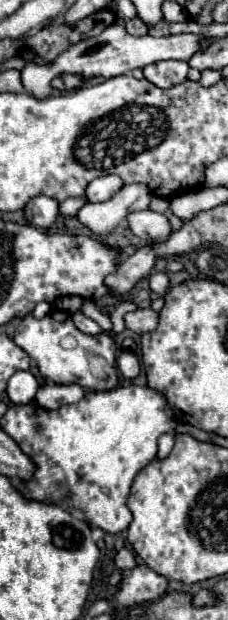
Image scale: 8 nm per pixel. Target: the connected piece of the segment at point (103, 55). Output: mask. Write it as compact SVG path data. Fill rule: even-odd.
M116 17L114 25L106 27L98 37L92 39L82 39L74 45L70 45L70 49L62 51L54 61L46 63L46 65L38 65L36 61L28 61L24 65L24 69L20 71L22 77L22 85L26 89L26 93L30 93L32 97L38 99L46 99L52 95L52 79L64 75L64 73L74 73L74 75L82 75L86 79L94 77L116 77L116 75L124 75L126 71L132 71L136 67L146 67L150 63L156 61L164 61L164 59L178 59L178 61L190 61L190 57L194 53L198 53L202 49L202 43L210 45L212 37L202 35L202 33L180 33L180 35L168 35L168 37L134 37L124 29L124 21L120 17Z

